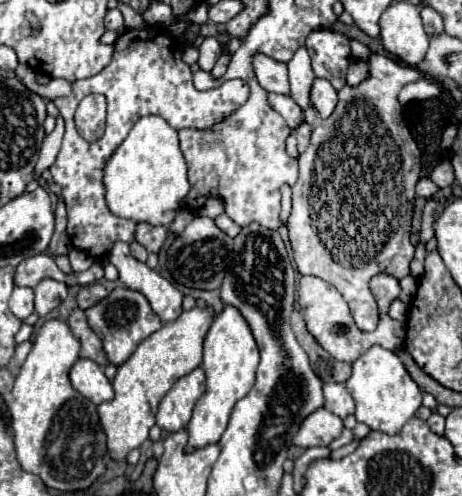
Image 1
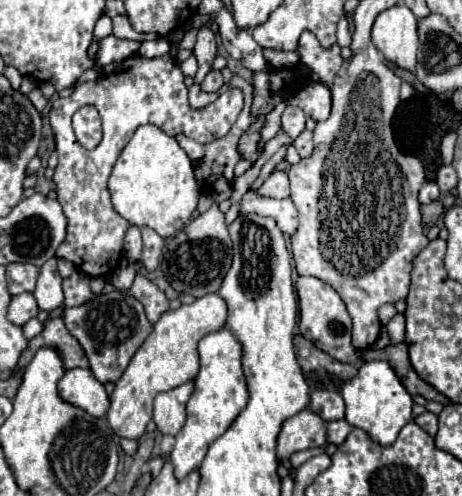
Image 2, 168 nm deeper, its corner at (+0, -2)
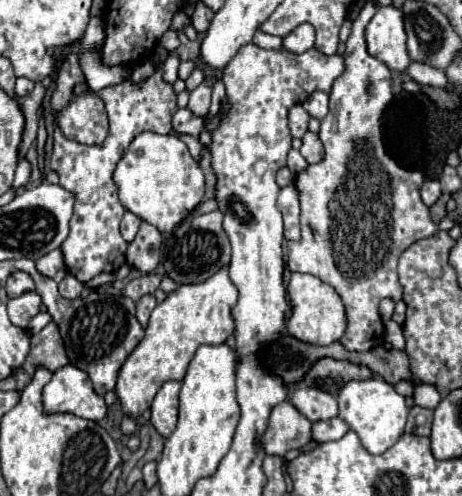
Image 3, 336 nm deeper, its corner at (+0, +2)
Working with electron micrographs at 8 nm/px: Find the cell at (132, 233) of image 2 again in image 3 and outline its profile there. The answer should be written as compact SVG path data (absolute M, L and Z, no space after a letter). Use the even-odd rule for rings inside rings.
M130 211L124 213L124 217L122 217L122 221L120 221L120 231L122 231L122 237L124 237L128 243L136 237L136 231L138 231L140 223L142 223L142 219L140 219L138 215L134 215L134 213L130 213Z

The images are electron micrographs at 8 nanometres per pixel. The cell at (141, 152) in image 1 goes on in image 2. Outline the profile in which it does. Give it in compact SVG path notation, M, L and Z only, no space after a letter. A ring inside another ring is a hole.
M142 125L136 129L112 169L108 189L118 215L136 227L152 227L162 237L172 237L184 227L200 197L200 187L186 151L156 125Z

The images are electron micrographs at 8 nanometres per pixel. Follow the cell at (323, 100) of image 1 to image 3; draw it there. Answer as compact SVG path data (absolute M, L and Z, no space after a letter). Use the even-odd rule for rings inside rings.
M314 91L306 101L304 101L306 111L316 117L316 119L324 119L328 113L328 93L324 91Z

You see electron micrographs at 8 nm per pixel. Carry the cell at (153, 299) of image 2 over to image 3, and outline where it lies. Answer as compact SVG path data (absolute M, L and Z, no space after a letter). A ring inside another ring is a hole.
M144 295L144 297L138 301L138 305L136 305L136 319L138 319L138 323L140 323L142 327L146 327L148 317L150 317L150 313L152 313L154 307L156 307L156 299L154 299L152 295Z

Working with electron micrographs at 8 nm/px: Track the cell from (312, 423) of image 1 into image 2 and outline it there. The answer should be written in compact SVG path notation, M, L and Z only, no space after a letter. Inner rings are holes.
M304 409L284 421L278 435L278 459L286 461L296 451L320 447L326 443L326 437L326 421L314 415L314 411Z

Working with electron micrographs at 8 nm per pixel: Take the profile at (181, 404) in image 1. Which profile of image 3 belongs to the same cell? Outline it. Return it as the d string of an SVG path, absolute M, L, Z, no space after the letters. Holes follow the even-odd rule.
M168 381L160 387L152 401L152 425L154 429L162 435L168 437L176 429L176 419L178 419L178 391L180 383L178 381Z

